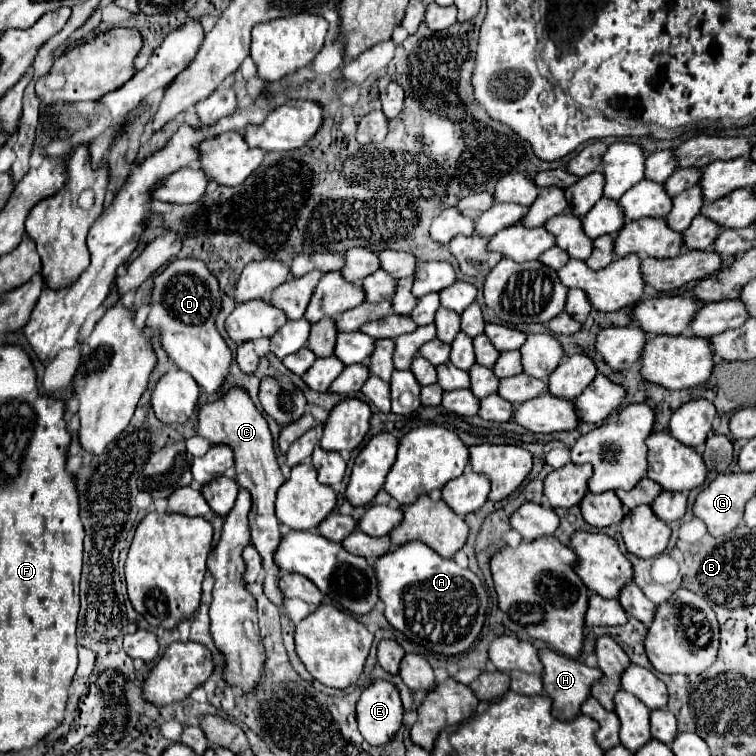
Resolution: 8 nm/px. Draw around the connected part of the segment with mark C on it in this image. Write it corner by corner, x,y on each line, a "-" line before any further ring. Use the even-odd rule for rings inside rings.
233,388
229,394
225,394
221,400
205,404
199,410
199,426
197,434
203,438
209,438
211,444
225,444
233,450
235,454
235,480
239,486
251,492
253,498
253,508
249,512
249,524
251,524
251,542
257,546
261,558
263,558
263,568
267,572
265,578
265,594
275,606
283,606
283,592
277,586
279,580
279,568
273,560
273,554
283,538
279,530
279,522
275,516
275,492
277,488
285,482
277,458
275,458
275,448
273,448
273,436
269,432
267,420
261,416
261,412
253,406
249,394
241,388

